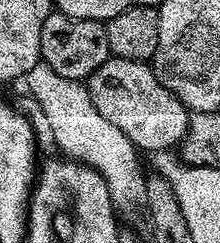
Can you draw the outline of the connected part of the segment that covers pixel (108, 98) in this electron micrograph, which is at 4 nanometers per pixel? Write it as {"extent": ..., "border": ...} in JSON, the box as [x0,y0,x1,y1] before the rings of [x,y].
{"extent":[85,56,192,155],"border":[[[110,56],[105,63],[101,63],[101,67],[97,67],[97,71],[91,73],[85,84],[89,99],[93,99],[93,107],[97,107],[97,111],[101,111],[101,115],[105,115],[105,119],[109,119],[113,127],[117,127],[124,135],[129,135],[135,148],[144,154],[147,152],[148,155],[154,155],[174,150],[191,126],[192,114],[181,103],[181,99],[177,99],[177,95],[169,91],[169,87],[161,84],[148,62]]]}

